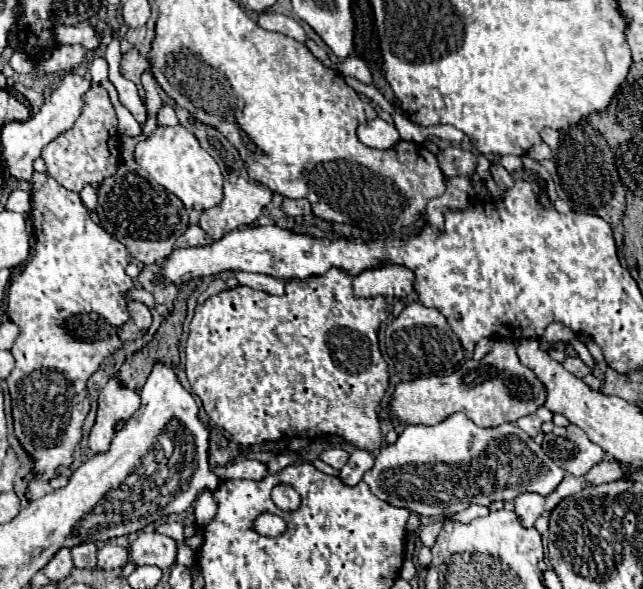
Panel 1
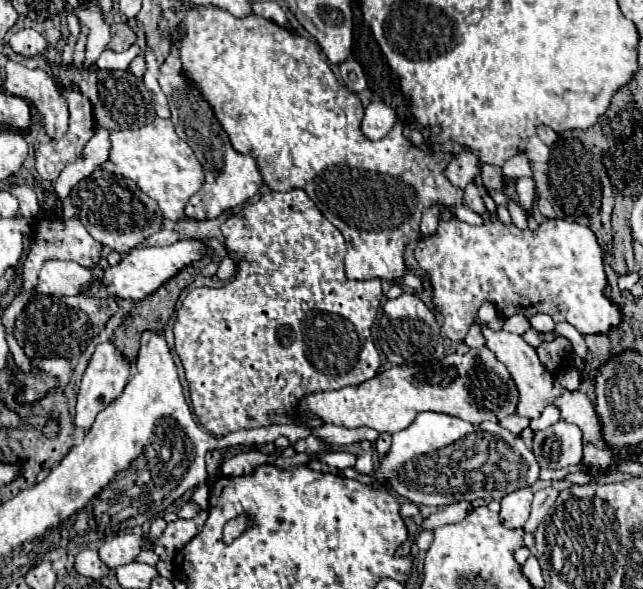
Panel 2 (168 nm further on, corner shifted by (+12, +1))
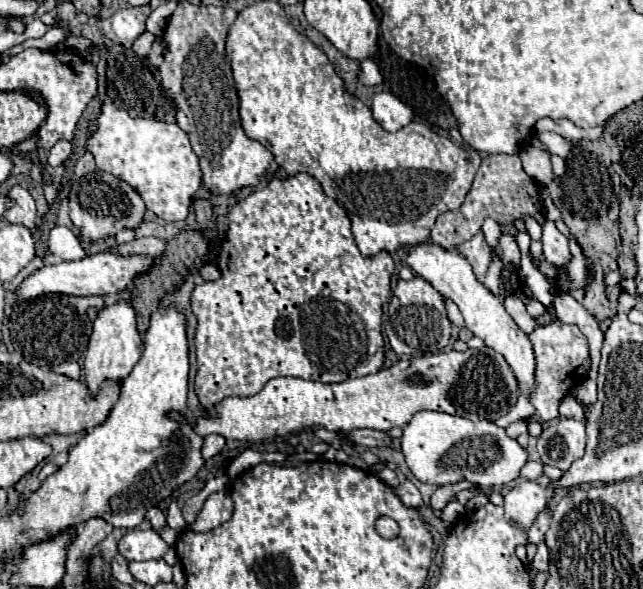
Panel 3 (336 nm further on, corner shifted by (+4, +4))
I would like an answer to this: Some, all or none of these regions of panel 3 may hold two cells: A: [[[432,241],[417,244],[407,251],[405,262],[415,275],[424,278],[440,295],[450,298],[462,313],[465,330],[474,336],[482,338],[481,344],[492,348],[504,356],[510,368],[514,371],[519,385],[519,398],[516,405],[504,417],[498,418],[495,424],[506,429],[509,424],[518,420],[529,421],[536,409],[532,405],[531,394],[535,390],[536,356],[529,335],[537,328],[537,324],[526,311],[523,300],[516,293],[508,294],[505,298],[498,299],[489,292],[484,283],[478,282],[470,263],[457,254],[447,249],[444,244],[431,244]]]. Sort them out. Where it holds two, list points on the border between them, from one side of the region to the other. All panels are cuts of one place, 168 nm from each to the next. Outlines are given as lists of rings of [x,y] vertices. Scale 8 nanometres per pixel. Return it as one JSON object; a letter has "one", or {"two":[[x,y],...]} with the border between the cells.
{"A":{"two":[[502,299],[505,311],[528,335]]}}

